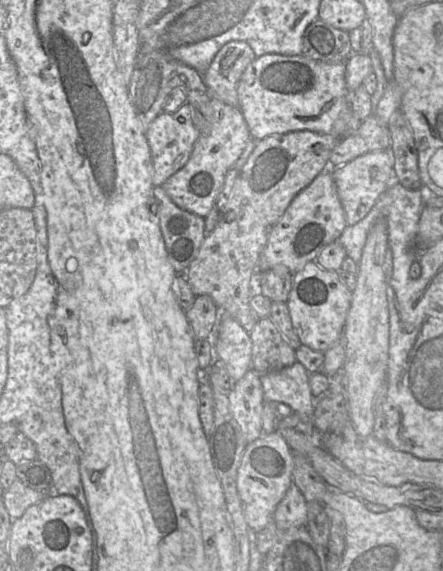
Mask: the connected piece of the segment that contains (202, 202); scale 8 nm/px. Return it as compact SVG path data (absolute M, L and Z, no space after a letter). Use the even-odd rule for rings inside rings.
M211 98L213 122L208 131L200 132L187 163L162 185L169 198L181 209L205 218L215 205L227 172L235 166L252 140L243 113L219 98Z

